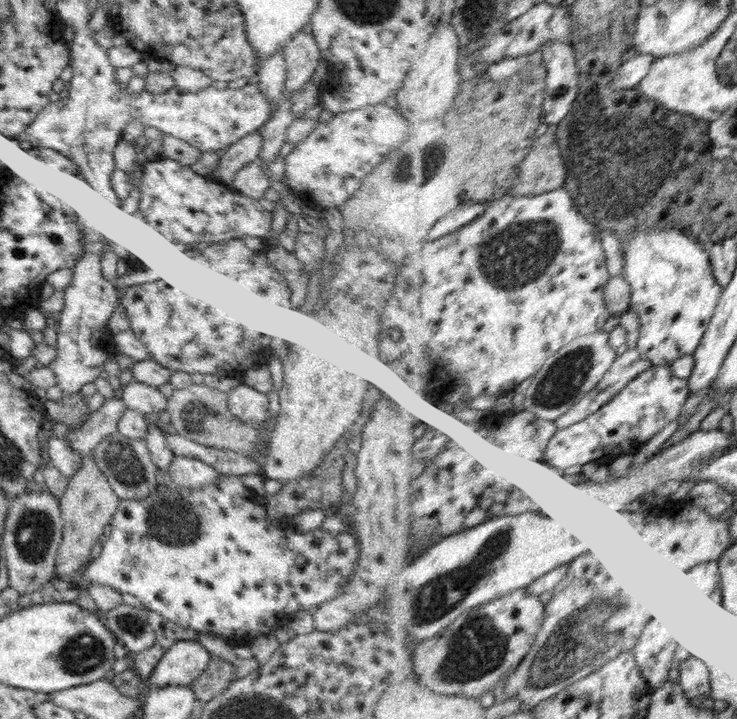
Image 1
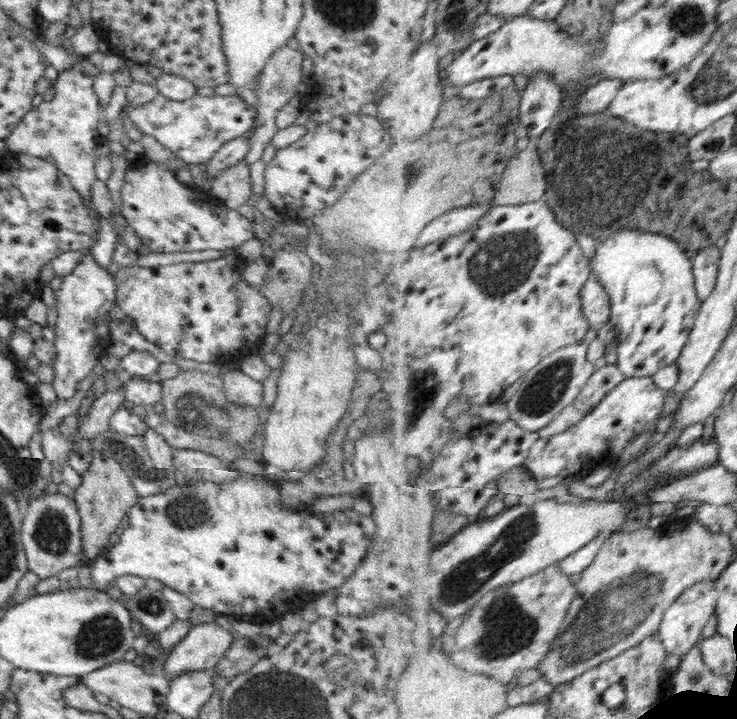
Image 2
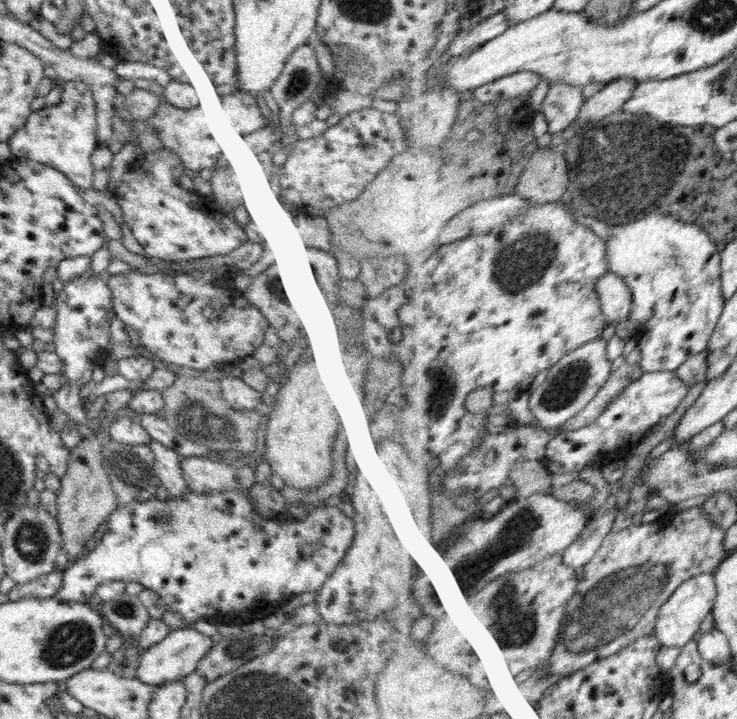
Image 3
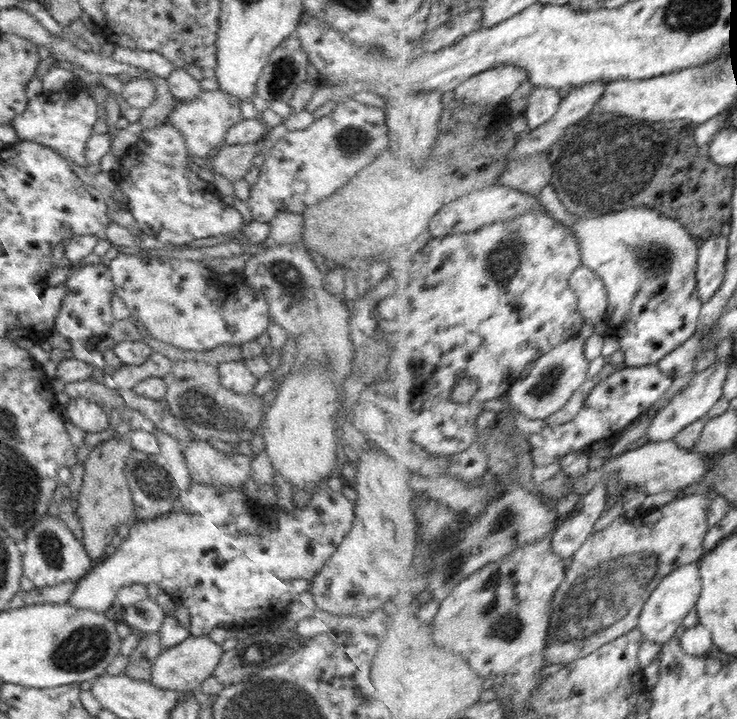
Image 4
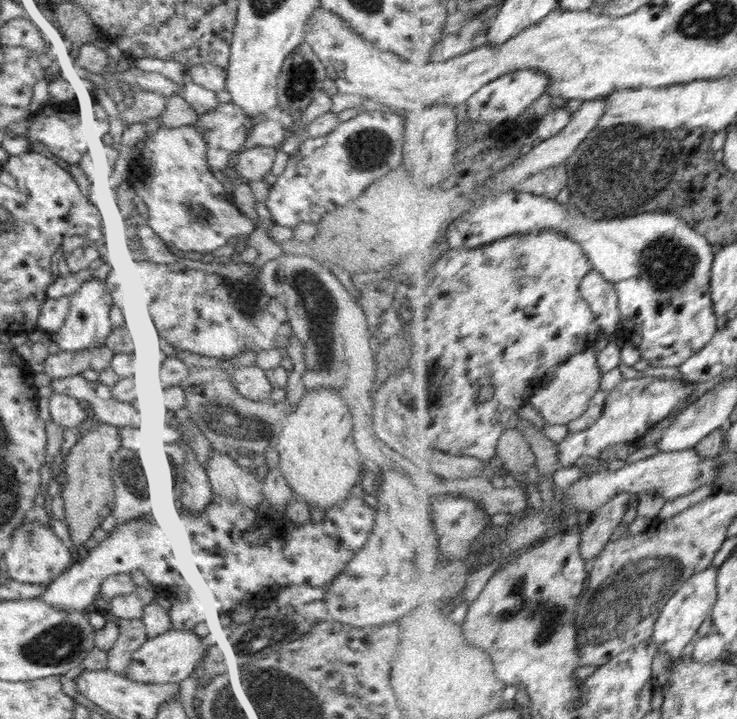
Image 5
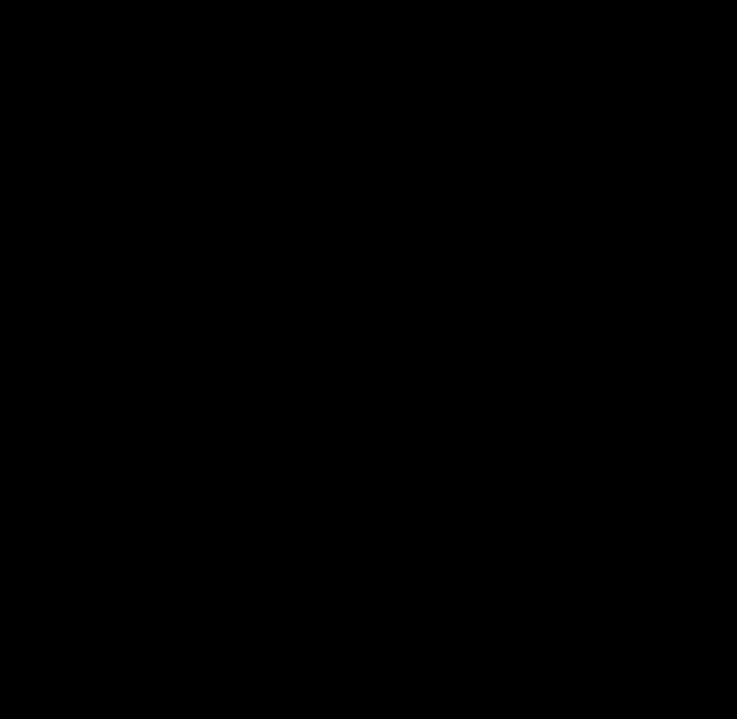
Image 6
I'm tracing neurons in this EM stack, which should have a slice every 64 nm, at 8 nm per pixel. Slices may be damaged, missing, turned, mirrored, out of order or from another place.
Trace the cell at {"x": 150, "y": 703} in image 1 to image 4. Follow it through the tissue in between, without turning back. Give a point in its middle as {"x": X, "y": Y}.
{"x": 184, "y": 716}

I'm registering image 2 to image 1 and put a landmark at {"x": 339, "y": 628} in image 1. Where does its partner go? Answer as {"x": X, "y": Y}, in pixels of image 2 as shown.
{"x": 364, "y": 608}

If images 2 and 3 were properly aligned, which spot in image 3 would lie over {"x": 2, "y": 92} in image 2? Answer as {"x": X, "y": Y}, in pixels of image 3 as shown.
{"x": 6, "y": 97}

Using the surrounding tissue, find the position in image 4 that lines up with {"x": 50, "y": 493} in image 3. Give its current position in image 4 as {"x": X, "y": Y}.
{"x": 68, "y": 498}

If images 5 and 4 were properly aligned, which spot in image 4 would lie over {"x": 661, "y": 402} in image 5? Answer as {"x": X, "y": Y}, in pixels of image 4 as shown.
{"x": 641, "y": 396}

